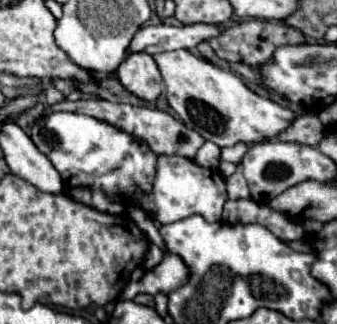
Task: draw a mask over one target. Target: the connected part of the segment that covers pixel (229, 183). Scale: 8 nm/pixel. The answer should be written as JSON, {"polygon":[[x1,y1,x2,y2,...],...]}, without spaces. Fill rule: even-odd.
{"polygon":[[238,163,234,175,230,175,230,177,226,179,226,187,228,187,228,197,230,197,230,199,248,199,248,197,250,197,246,179,244,179,244,175,242,175,242,163]]}

